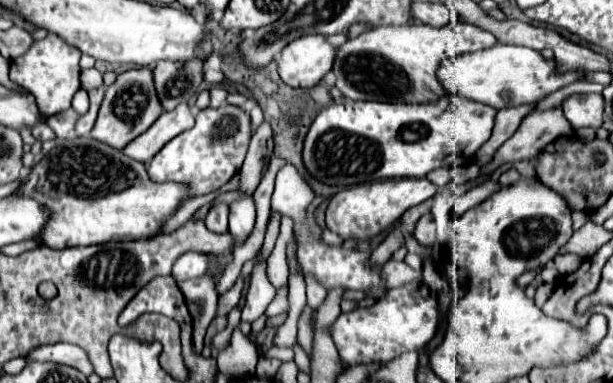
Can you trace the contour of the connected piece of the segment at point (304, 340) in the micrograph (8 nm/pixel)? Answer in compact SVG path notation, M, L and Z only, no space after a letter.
M305 307L301 317L299 317L299 345L303 347L303 351L311 357L311 351L313 351L313 331L309 327L309 317L311 317L311 309Z

